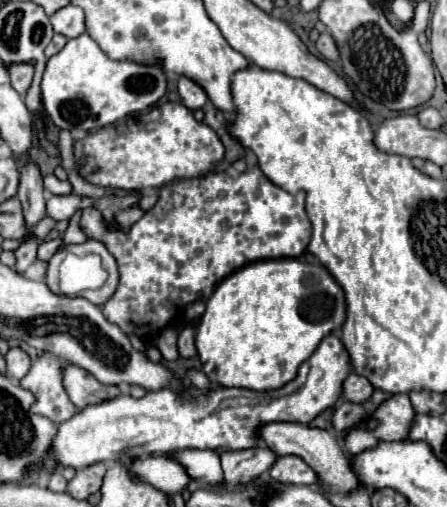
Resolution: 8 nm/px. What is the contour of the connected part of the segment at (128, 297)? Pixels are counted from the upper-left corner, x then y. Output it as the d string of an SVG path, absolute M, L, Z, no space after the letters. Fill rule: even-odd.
M254 165L236 177L226 171L218 171L160 187L158 203L150 211L146 211L140 221L130 225L128 231L110 227L112 223L108 223L96 207L82 209L80 227L84 229L86 237L102 241L108 251L112 251L120 267L120 285L116 293L104 303L104 317L116 323L126 335L142 337L158 334L174 317L175 311L167 307L170 303L174 307L184 307L194 301L208 301L212 291L224 277L248 263L262 259L300 257L308 249L312 237L312 223L306 215L304 199L304 191L290 195L288 191L274 185L260 171L260 167ZM153 311L162 311L159 320L155 319L154 323Z

